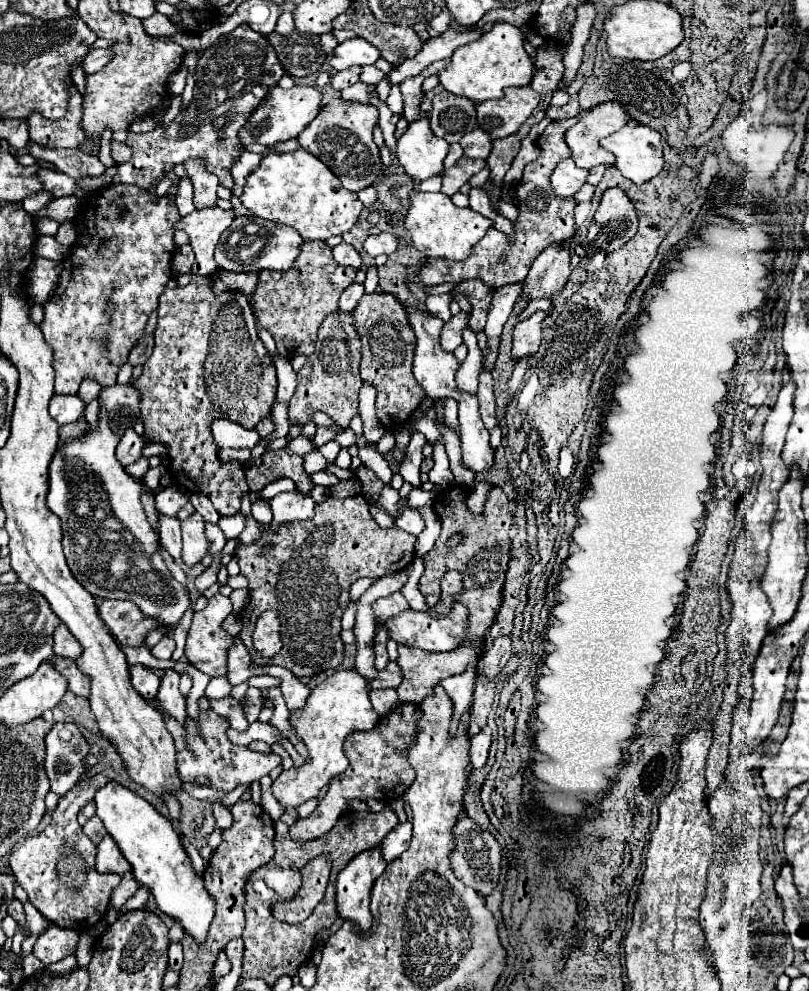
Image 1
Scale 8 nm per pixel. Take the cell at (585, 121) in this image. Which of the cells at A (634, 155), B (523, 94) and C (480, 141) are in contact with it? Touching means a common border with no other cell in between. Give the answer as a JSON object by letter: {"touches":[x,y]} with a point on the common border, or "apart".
{"A":{"touches":[607,136]},"B":"apart","C":"apart"}

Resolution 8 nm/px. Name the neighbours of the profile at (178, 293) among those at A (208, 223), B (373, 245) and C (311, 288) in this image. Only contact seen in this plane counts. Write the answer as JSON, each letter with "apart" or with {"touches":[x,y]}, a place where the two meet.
{"A":{"touches":[202,275]},"B":"apart","C":{"touches":[253,312]}}

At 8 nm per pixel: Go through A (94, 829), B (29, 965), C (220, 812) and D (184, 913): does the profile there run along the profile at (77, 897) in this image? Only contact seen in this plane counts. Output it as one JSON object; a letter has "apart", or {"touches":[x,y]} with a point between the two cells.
{"A":{"touches":[87,836]},"B":"apart","C":"apart","D":{"touches":[98,790]}}

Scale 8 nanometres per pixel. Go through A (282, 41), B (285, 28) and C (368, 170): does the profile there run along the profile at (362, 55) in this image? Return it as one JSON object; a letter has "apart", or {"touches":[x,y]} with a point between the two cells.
{"A":{"touches":[333,52]},"B":"apart","C":"apart"}

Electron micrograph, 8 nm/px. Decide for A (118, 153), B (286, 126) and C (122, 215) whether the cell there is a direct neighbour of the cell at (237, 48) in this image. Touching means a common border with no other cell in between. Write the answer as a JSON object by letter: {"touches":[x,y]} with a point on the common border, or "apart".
{"A":{"touches":[131,154]},"B":{"touches":[250,116]},"C":{"touches":[135,185]}}

